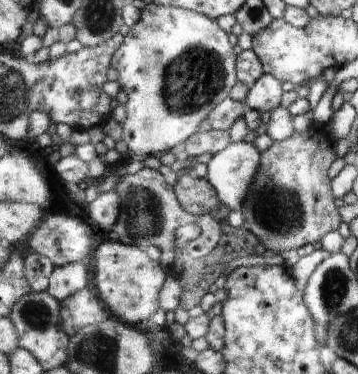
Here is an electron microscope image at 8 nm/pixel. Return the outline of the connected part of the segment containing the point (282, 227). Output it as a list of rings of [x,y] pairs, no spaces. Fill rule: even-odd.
[[[315,122],[304,132],[276,142],[270,150],[262,153],[258,178],[252,184],[252,194],[246,200],[244,216],[250,230],[276,254],[288,250],[300,250],[306,244],[323,241],[327,234],[342,226],[341,201],[333,191],[330,168],[338,154],[328,126]]]

